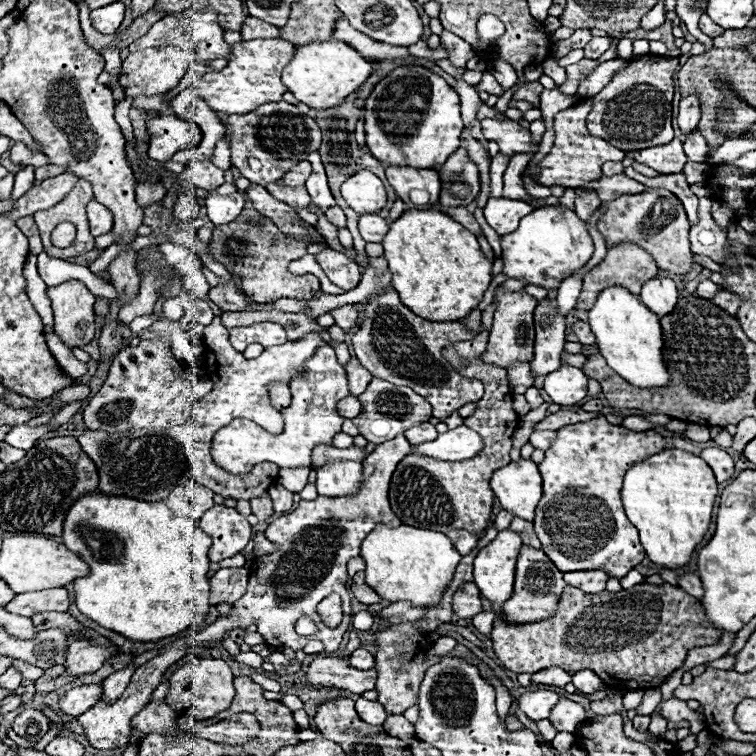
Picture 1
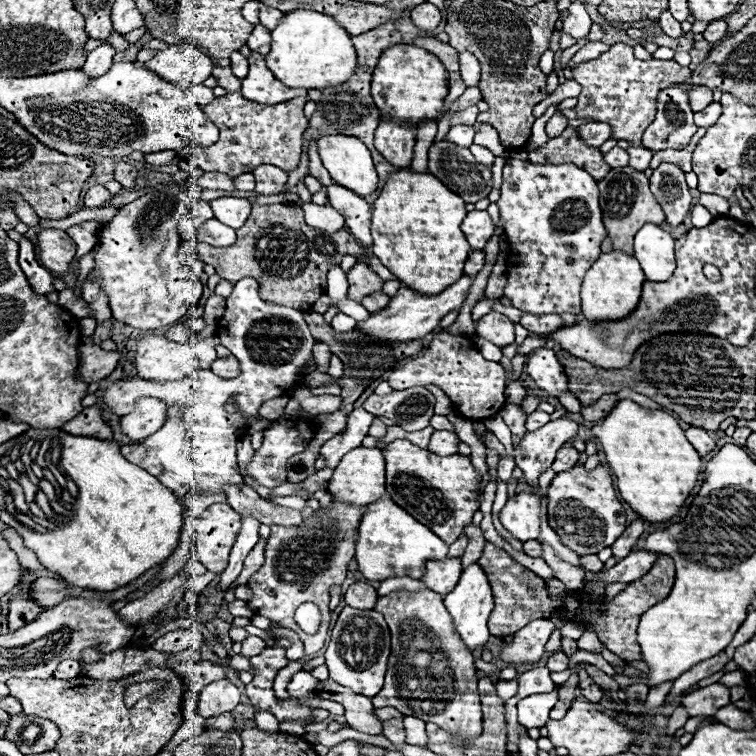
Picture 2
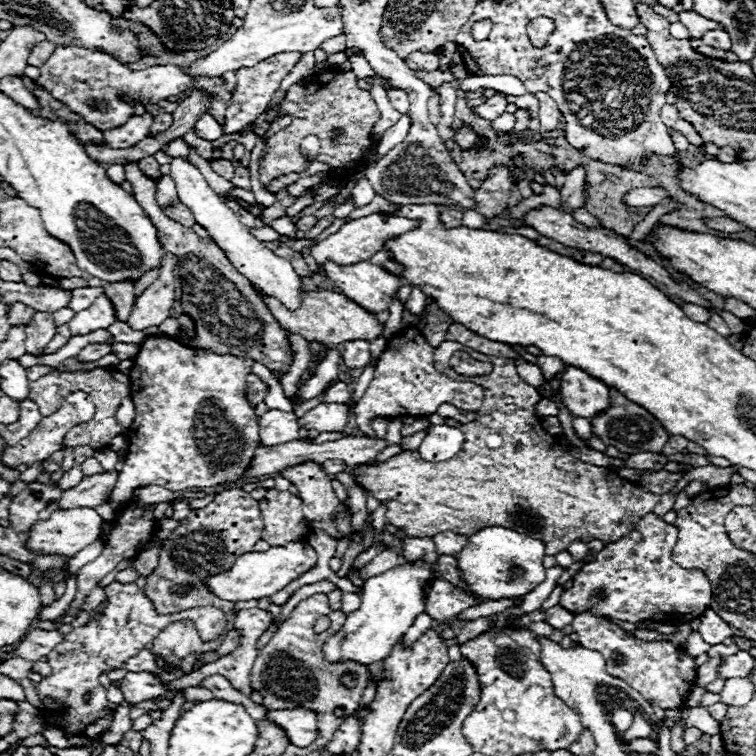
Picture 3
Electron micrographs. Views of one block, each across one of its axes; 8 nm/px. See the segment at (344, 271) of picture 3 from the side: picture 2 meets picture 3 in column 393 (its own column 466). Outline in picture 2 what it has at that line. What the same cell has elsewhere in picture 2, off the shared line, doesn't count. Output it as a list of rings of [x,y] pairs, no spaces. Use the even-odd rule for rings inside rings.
[[[462,276],[458,282],[454,282],[452,286],[448,286],[442,294],[434,294],[434,296],[426,296],[420,292],[414,292],[408,286],[400,286],[400,290],[396,292],[396,296],[390,300],[388,308],[384,308],[378,314],[372,314],[368,320],[358,322],[356,330],[366,332],[372,338],[378,340],[390,340],[390,342],[400,342],[400,340],[420,340],[424,336],[428,336],[430,332],[434,332],[440,324],[440,320],[452,312],[452,310],[460,310],[468,292],[472,286],[472,278],[470,276]]]

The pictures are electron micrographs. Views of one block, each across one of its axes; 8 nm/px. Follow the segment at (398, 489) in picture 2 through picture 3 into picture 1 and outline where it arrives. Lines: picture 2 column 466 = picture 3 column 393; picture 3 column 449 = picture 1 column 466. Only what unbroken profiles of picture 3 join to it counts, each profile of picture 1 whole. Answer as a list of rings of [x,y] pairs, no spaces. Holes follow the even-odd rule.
[[[484,330],[470,342],[458,342],[444,348],[444,358],[462,376],[478,378],[486,386],[486,394],[478,402],[478,410],[464,420],[464,424],[476,428],[476,432],[484,436],[486,442],[484,452],[480,456],[462,462],[446,462],[446,460],[418,456],[418,454],[404,456],[390,482],[390,506],[396,512],[396,516],[402,520],[402,524],[414,528],[428,528],[434,532],[448,532],[460,528],[478,534],[484,532],[490,522],[494,494],[490,490],[488,480],[494,470],[510,464],[512,434],[518,426],[518,414],[512,408],[512,390],[506,378],[506,370],[500,366],[486,364],[482,360],[482,354],[486,352],[486,342],[488,342],[488,332]],[[464,360],[470,364],[462,364]]]

